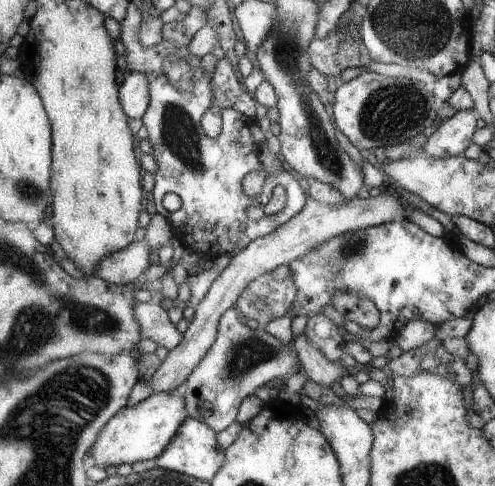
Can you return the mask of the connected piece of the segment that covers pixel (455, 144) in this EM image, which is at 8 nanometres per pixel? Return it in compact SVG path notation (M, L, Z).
M475 107L459 110L450 120L442 122L422 146L426 156L446 158L463 156L467 148L473 143L473 135L479 119Z

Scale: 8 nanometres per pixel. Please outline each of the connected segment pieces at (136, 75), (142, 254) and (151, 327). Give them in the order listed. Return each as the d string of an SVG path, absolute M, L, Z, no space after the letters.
M132 72L124 77L121 86L125 114L139 124L149 105L148 78L142 72Z
M135 238L134 244L102 260L92 276L115 285L132 284L153 264L150 255L150 246L146 239Z
M154 303L134 304L134 312L141 324L142 338L152 340L158 346L164 346L171 350L175 345L180 344L182 335L168 318L166 305Z

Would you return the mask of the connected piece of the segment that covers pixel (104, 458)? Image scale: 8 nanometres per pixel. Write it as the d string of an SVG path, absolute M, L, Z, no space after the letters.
M182 389L172 392L164 391L154 393L152 396L126 407L118 412L106 423L104 430L98 435L97 442L93 444L90 455L98 468L134 464L144 460L155 459L165 451L173 442L174 436L181 430L182 424L190 416L186 408L186 399Z

